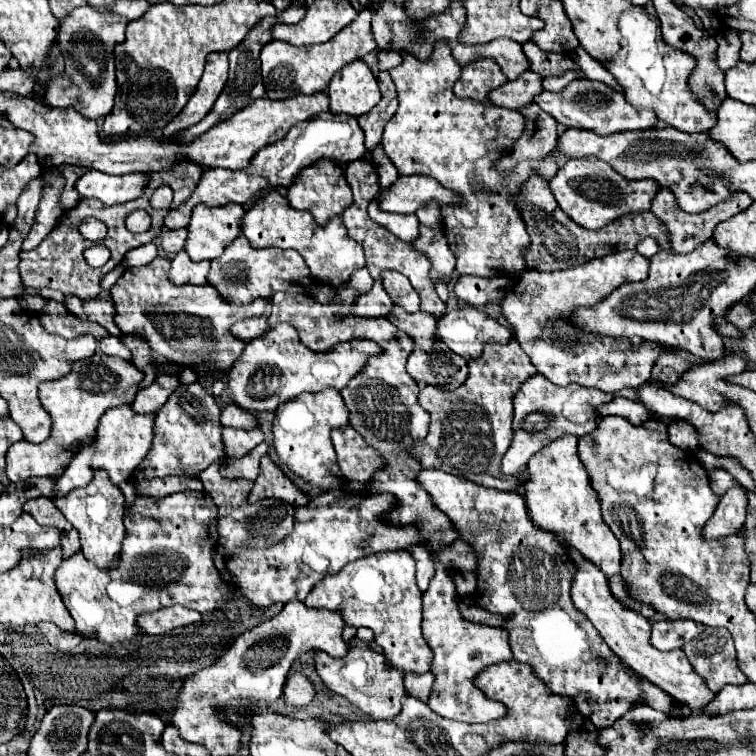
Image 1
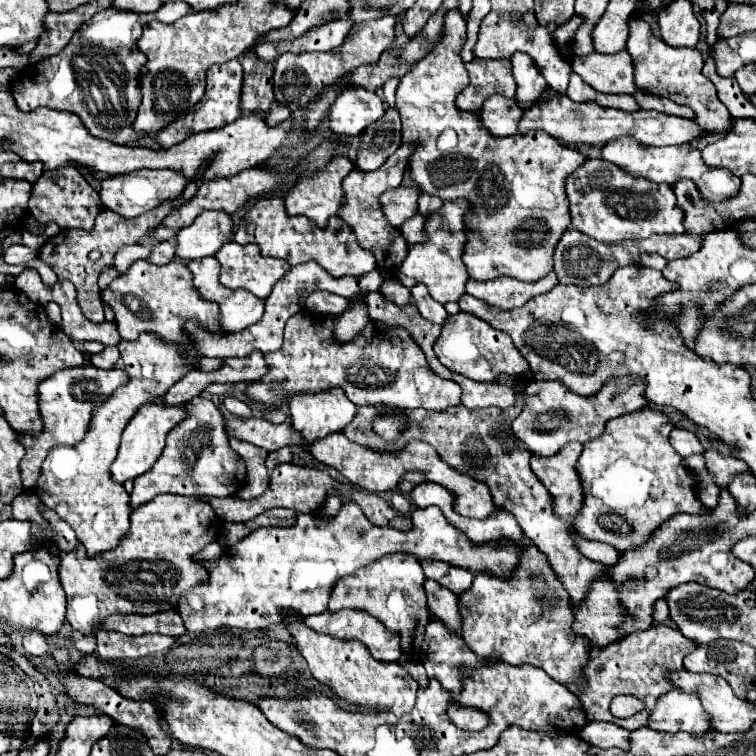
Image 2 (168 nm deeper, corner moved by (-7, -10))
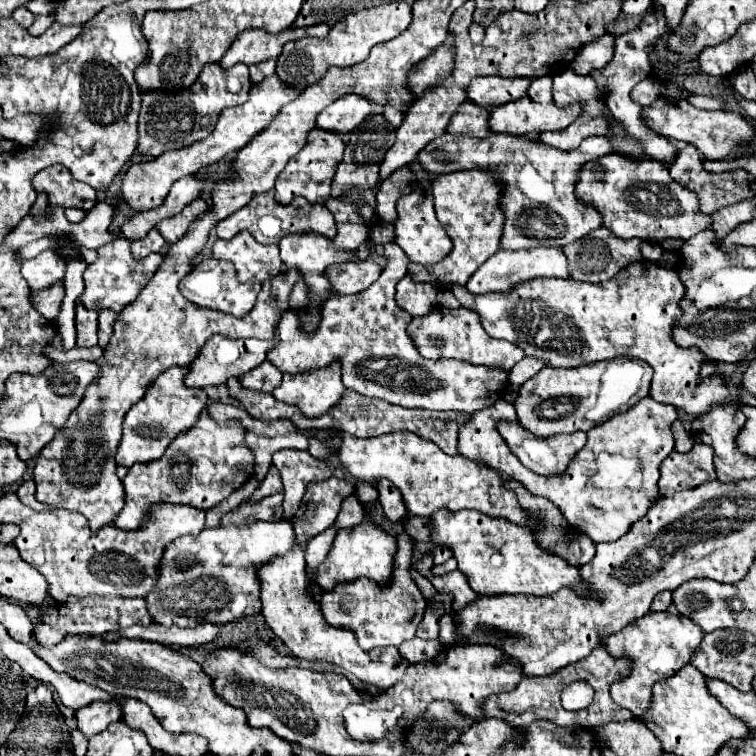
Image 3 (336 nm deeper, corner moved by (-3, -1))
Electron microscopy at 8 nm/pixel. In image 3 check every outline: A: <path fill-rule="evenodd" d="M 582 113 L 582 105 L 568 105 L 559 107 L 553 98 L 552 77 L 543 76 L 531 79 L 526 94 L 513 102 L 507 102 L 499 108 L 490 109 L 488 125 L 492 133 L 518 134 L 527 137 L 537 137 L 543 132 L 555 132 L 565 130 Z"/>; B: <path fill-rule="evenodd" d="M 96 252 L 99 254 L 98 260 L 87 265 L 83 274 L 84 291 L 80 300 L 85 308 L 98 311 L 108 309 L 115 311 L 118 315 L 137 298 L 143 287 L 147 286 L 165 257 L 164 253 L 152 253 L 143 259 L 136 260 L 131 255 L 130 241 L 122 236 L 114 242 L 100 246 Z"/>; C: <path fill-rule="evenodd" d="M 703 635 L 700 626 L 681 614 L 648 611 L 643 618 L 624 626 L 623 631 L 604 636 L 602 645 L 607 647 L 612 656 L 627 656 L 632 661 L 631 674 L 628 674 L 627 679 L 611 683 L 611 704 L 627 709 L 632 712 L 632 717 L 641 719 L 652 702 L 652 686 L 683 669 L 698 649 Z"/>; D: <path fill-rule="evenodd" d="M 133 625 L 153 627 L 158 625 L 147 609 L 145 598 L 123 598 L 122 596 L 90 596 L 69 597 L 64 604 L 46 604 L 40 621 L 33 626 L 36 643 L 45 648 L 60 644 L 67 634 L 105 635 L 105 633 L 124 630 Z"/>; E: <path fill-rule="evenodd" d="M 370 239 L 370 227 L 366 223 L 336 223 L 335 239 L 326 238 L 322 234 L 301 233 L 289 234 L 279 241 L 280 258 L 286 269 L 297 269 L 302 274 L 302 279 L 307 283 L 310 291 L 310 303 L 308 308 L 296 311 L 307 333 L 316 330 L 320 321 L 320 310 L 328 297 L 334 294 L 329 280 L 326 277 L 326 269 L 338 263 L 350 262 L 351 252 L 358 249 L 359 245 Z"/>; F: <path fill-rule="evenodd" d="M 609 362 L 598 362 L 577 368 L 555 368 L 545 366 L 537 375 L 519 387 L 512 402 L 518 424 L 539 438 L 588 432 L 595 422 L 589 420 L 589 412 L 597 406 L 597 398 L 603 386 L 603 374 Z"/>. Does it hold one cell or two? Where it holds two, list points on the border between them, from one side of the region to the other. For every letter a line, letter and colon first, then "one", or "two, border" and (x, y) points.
A: one
B: one
C: one
D: one
E: one
F: one

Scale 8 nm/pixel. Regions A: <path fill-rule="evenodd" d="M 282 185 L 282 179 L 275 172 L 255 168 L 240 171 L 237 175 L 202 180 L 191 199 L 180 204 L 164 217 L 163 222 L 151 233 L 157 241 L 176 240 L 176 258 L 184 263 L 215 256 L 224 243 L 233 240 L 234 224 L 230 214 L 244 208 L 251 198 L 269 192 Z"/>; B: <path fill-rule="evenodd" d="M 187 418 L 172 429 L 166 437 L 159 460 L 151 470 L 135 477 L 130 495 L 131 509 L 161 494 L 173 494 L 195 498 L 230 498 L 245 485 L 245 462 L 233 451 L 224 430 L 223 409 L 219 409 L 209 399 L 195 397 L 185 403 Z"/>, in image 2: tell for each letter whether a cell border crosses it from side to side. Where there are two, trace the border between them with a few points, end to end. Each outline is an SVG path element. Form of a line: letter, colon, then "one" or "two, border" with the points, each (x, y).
A: two, border (229, 214), (218, 209), (203, 210), (189, 224), (182, 226), (175, 233), (175, 238)
B: one

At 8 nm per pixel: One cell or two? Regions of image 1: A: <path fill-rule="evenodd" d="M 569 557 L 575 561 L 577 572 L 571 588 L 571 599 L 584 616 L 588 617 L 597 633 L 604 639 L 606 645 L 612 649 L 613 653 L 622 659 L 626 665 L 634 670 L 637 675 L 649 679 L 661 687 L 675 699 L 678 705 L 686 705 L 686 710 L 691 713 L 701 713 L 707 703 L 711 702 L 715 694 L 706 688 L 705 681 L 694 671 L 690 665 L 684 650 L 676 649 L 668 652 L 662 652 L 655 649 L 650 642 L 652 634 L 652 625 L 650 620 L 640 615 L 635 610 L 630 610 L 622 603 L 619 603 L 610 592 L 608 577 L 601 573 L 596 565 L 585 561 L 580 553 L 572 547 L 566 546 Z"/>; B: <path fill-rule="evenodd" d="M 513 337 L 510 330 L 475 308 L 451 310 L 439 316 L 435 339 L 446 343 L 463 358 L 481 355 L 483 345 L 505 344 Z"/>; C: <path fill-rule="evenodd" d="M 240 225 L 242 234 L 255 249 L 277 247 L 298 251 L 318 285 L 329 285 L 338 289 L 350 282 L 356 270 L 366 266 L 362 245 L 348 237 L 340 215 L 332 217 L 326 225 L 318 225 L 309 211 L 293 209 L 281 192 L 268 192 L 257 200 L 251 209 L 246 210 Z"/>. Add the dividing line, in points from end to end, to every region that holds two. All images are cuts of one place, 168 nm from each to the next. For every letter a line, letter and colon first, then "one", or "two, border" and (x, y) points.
A: one
B: one
C: one

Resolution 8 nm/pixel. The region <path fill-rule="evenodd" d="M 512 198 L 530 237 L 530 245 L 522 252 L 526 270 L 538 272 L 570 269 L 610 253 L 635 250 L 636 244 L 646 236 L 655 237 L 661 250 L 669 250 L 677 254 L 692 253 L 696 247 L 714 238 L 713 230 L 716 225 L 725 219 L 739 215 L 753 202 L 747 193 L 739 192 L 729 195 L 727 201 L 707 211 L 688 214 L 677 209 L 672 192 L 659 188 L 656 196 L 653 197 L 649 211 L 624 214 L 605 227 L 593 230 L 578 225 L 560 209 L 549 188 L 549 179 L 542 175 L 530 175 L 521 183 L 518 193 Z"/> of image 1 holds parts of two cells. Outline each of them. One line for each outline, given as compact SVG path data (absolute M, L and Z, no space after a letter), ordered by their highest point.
M532 174L522 182L512 198L530 237L530 245L522 252L526 270L549 272L570 269L610 253L635 250L636 244L646 236L655 237L661 250L669 250L667 233L650 211L624 214L597 230L578 225L557 205L549 188L549 179L539 174Z
M659 188L656 196L653 197L650 212L655 215L657 220L660 220L661 226L667 233L669 251L677 254L692 253L696 247L703 245L708 239L714 238L713 230L716 225L720 224L725 219L735 217L748 209L752 205L752 198L747 193L739 192L729 195L727 201L723 201L715 207L711 207L702 213L688 214L677 209L677 205L673 198L673 193L668 189Z

